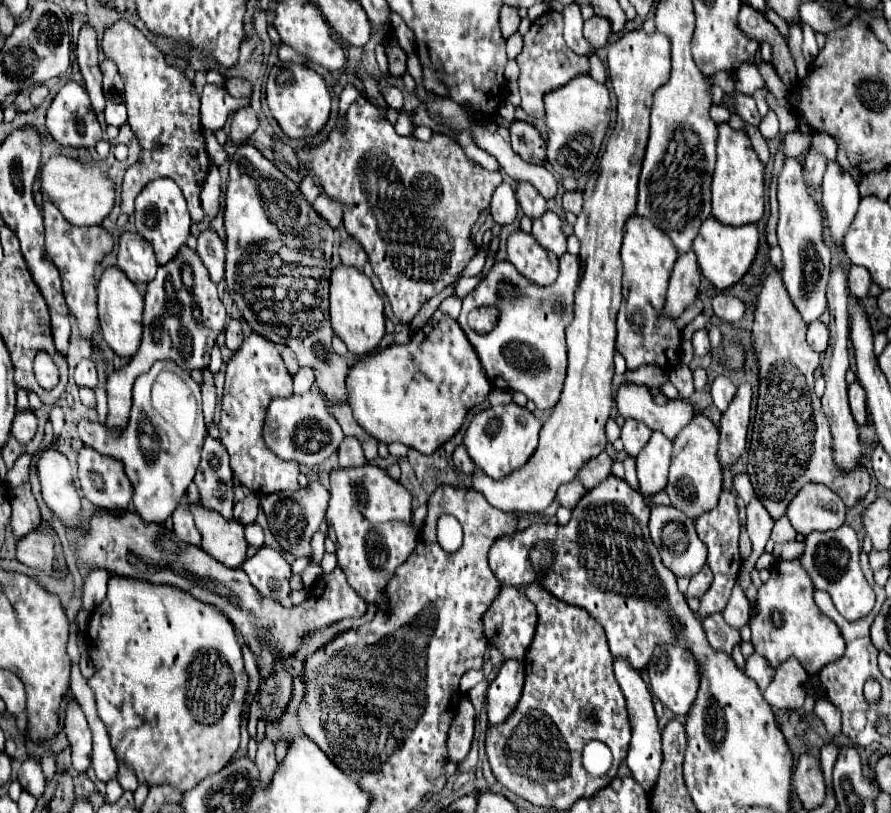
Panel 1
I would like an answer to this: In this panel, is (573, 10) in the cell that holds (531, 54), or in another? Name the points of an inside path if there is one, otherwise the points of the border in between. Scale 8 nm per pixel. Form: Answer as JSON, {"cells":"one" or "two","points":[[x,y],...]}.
{"cells":"two","points":[[562,14],[563,38],[566,42],[566,45],[569,47],[569,50],[572,50],[574,51],[574,53],[584,56],[585,58],[589,58]]}

